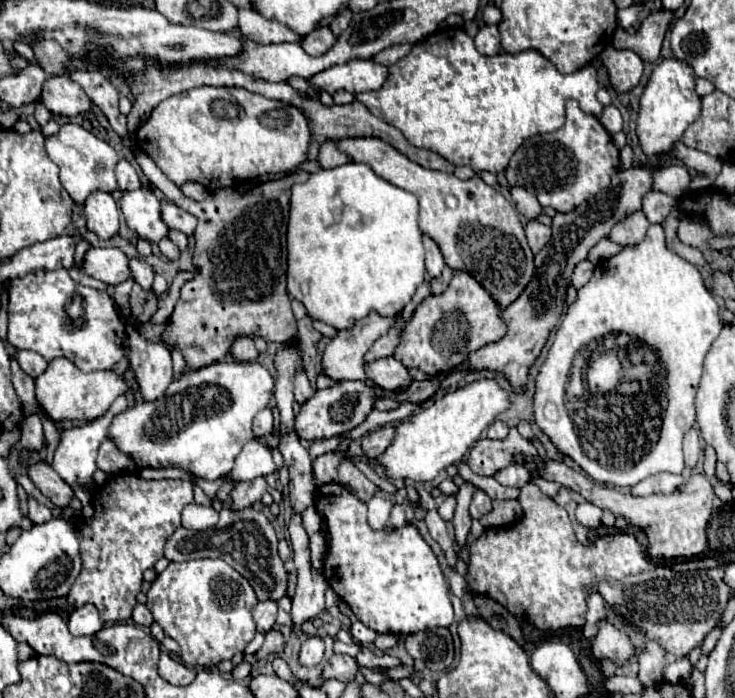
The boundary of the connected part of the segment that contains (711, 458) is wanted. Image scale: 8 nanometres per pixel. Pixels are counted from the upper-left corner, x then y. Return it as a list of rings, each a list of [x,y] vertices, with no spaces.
[[[706,446],[706,450],[704,450],[704,474],[708,478],[714,478],[714,468],[716,468],[716,452],[710,446]]]

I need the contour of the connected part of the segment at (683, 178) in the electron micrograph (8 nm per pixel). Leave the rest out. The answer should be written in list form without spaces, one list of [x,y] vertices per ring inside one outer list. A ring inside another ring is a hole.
[[[668,166],[654,170],[654,190],[660,190],[672,198],[680,198],[690,184],[690,174],[682,166]]]

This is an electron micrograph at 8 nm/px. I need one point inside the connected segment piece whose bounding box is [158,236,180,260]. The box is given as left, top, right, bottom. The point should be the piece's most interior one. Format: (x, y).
(166, 247)

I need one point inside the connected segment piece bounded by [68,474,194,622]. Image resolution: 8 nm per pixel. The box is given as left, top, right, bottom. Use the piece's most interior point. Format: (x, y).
(126, 535)

